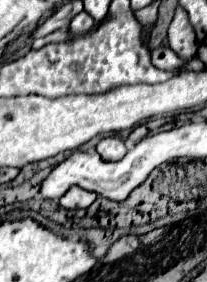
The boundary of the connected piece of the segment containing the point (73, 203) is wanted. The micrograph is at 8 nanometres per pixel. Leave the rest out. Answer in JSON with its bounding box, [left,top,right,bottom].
[61,186,95,210]

